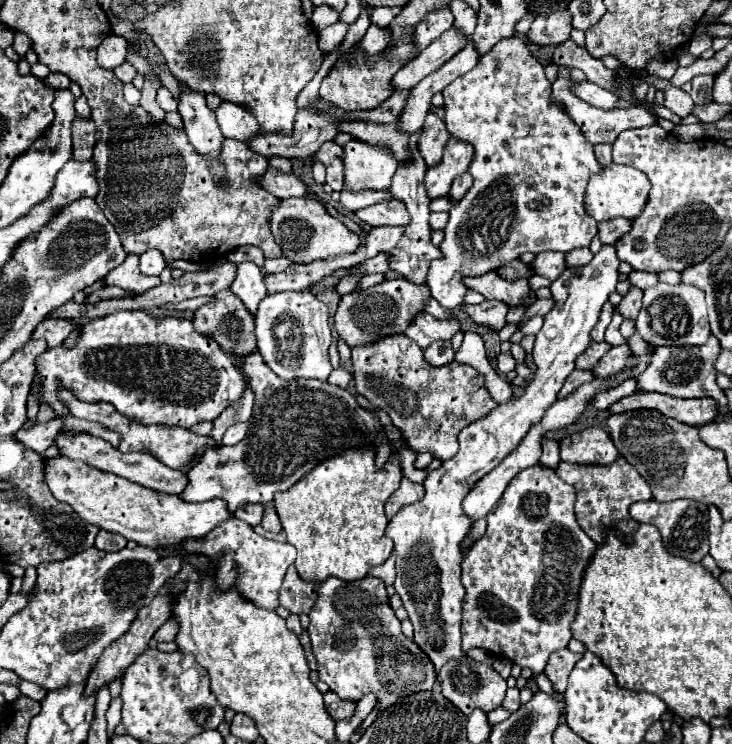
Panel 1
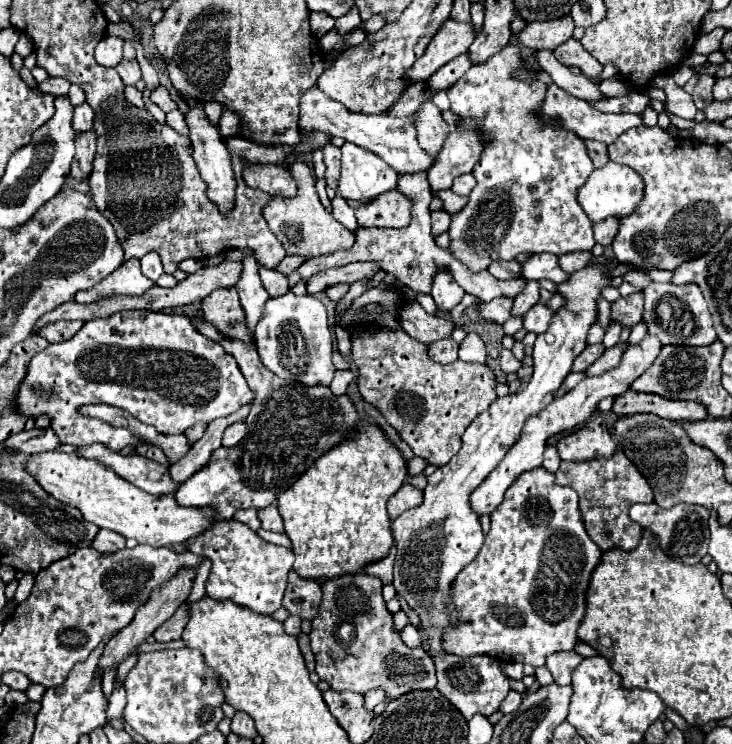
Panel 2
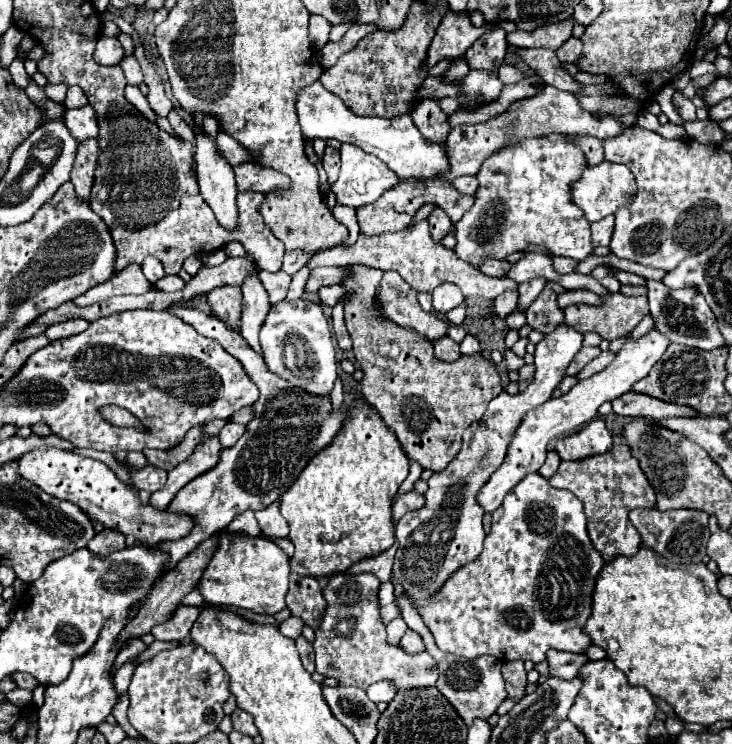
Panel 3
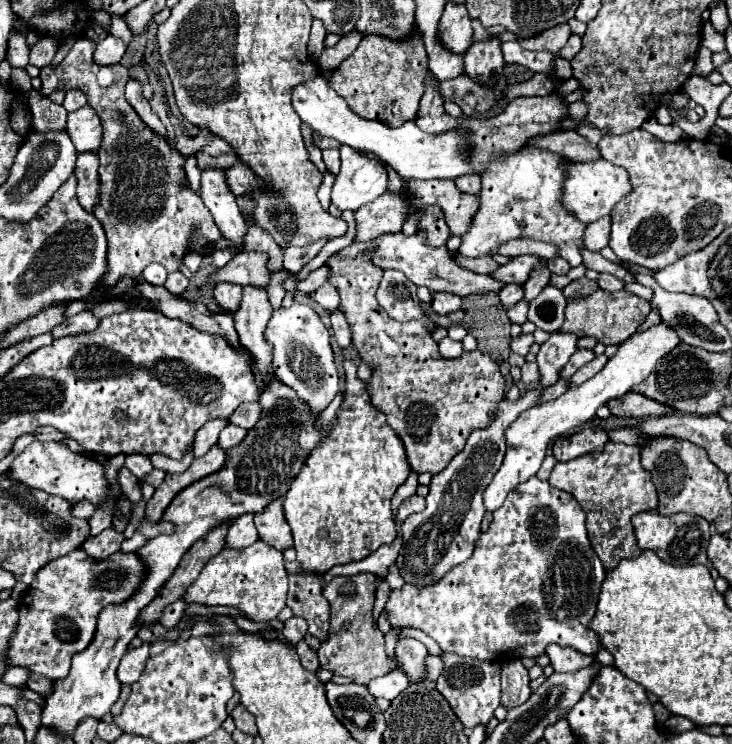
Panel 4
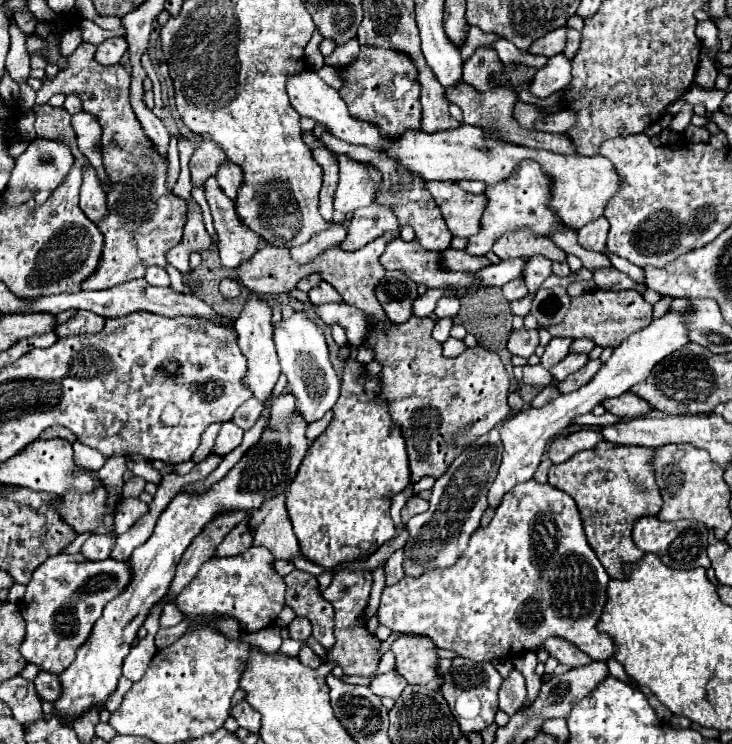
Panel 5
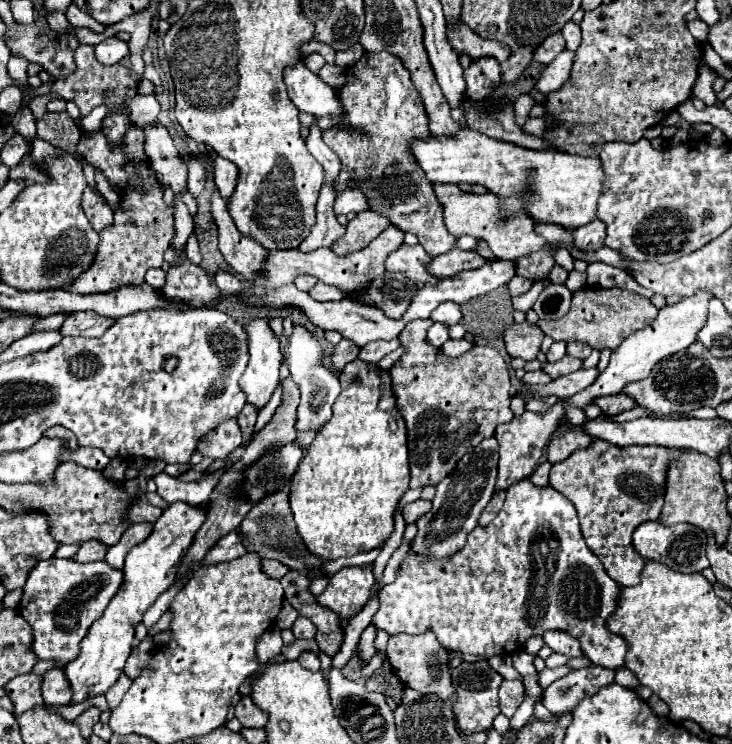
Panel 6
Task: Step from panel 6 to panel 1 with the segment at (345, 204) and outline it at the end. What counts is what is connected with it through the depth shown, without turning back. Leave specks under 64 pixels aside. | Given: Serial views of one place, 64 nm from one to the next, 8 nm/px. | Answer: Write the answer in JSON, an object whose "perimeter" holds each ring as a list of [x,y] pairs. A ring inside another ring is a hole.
{"perimeter":[[[350,140],[344,146],[344,188],[360,190],[388,190],[398,164],[394,156],[380,146]]]}

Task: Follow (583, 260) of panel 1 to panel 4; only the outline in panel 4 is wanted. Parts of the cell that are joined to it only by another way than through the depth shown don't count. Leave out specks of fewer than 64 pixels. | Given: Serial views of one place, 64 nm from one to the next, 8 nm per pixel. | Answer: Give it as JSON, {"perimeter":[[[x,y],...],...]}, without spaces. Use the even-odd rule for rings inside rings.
{"perimeter":[[[552,258],[547,261],[547,266],[551,273],[558,275],[568,274],[570,270],[570,264],[564,258]]]}

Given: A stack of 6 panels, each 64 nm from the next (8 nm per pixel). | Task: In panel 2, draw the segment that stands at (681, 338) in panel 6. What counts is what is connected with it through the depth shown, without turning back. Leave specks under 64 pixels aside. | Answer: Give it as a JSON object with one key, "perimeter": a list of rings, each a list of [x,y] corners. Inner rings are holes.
{"perimeter":[[[646,334],[644,340],[640,344],[628,344],[626,350],[624,350],[624,356],[620,360],[620,364],[616,368],[610,368],[608,372],[604,372],[602,376],[596,376],[596,378],[584,378],[580,384],[576,384],[576,388],[572,388],[568,394],[560,396],[560,398],[554,398],[544,410],[540,410],[536,416],[530,416],[526,422],[524,422],[524,428],[522,428],[522,434],[520,438],[516,440],[516,444],[510,446],[508,454],[504,456],[504,460],[492,470],[492,474],[472,492],[472,508],[478,512],[478,514],[492,514],[492,510],[496,510],[496,506],[502,502],[504,498],[504,492],[516,482],[516,478],[522,474],[522,472],[528,472],[528,470],[534,470],[534,468],[540,468],[542,466],[542,460],[544,460],[544,448],[546,448],[546,440],[554,434],[560,434],[564,430],[570,430],[578,424],[584,424],[592,412],[598,408],[598,402],[604,400],[604,398],[616,398],[620,396],[624,390],[630,388],[630,384],[642,376],[650,364],[656,360],[656,356],[660,354],[660,340],[652,334]]]}

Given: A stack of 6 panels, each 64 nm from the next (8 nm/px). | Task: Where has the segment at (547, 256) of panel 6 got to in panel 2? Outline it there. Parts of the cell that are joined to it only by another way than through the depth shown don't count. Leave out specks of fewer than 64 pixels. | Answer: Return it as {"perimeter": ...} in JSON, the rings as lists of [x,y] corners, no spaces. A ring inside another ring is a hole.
{"perimeter":[[[528,282],[524,286],[524,292],[520,292],[520,296],[516,296],[514,300],[514,308],[512,308],[512,314],[514,316],[524,316],[538,300],[538,290],[540,290],[540,284],[538,282]]]}

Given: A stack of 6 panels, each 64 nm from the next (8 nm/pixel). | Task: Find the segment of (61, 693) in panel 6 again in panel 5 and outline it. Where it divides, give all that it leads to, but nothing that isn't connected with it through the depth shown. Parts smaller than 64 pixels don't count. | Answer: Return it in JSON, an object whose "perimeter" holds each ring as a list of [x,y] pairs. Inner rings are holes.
{"perimeter":[[[40,672],[34,680],[34,686],[40,694],[42,700],[48,700],[48,702],[56,702],[60,698],[60,682],[58,682],[58,676],[52,676],[50,672]]]}

